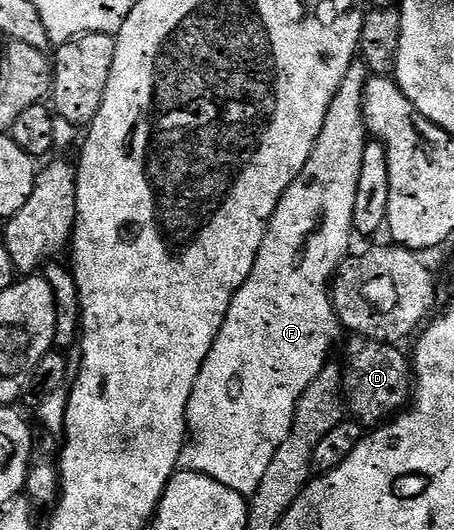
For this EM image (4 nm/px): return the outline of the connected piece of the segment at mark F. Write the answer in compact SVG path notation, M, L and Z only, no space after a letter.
M354 61L327 108L308 160L297 179L285 189L268 220L253 267L229 302L215 344L211 344L211 352L207 352L207 360L199 368L185 408L187 441L181 447L180 465L211 476L211 480L219 480L219 484L246 496L252 496L259 488L259 480L263 480L271 460L275 460L279 444L287 440L297 401L327 365L325 356L337 338L339 323L333 311L331 283L350 253L349 237L355 234L355 192L367 141L366 81L364 61Z

